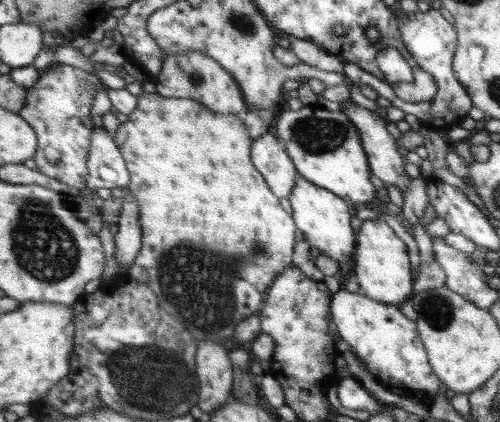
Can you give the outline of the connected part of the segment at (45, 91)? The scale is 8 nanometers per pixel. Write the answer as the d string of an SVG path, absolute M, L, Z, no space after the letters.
M54 63L42 71L33 86L26 87L25 104L17 113L37 132L38 150L33 157L36 169L79 190L85 189L89 176L85 162L93 130L91 104L99 88L101 82L93 73L64 63Z

